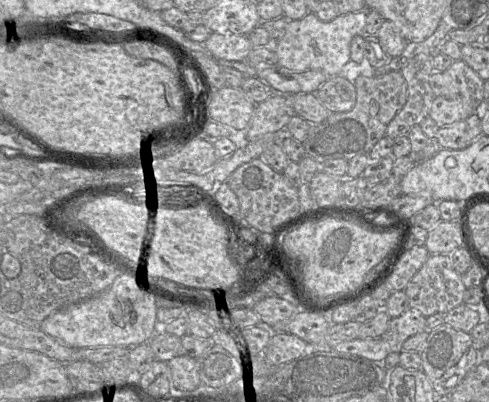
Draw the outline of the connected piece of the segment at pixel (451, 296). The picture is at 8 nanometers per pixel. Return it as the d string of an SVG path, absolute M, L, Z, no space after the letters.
M430 254L422 267L411 278L404 292L410 309L417 310L425 317L429 317L436 313L445 315L464 303L466 289L462 275L454 270L449 255Z

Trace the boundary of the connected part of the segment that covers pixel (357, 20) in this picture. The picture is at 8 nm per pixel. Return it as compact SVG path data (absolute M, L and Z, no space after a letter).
M368 9L340 14L335 19L328 22L321 21L313 12L308 12L299 20L288 21L282 38L280 38L278 41L273 41L271 44L273 45L273 48L277 54L277 64L294 72L320 70L328 77L338 76L343 71L348 69L350 65L352 65L352 63L350 63L350 44L356 35L365 34L367 10Z

